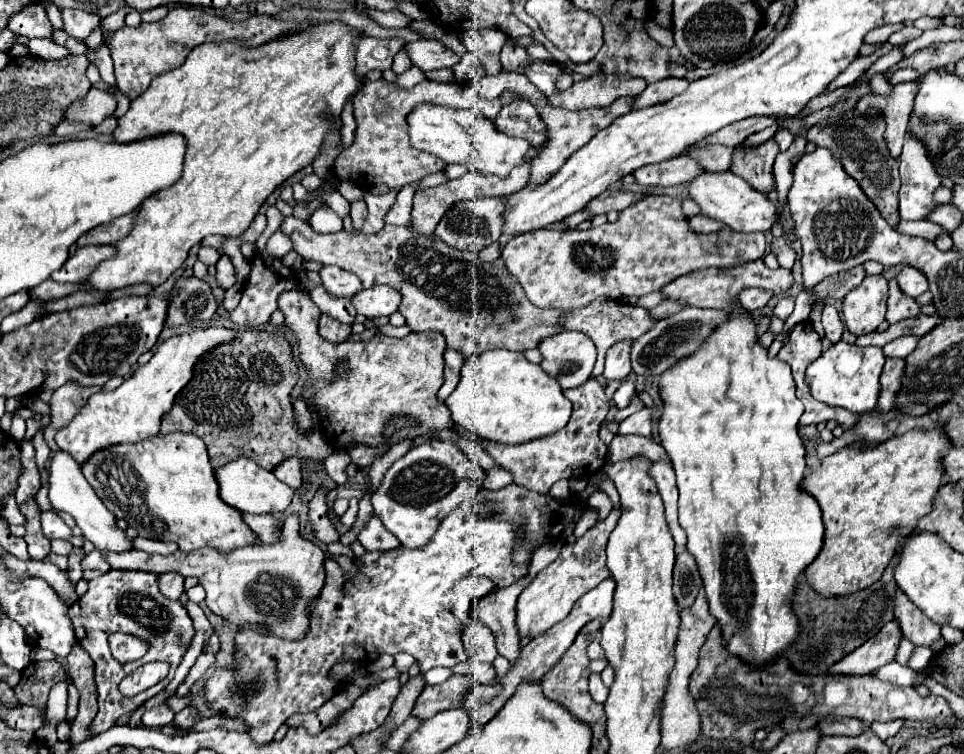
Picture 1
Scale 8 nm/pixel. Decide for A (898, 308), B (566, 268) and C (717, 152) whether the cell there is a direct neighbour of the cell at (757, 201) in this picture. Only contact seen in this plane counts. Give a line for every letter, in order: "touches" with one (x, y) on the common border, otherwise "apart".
A: apart
B: touches (743, 232)
C: touches (715, 171)

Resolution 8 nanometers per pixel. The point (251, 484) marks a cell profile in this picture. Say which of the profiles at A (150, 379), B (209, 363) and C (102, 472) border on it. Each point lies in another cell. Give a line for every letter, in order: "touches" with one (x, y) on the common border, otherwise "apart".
A: apart
B: touches (246, 458)
C: touches (221, 497)

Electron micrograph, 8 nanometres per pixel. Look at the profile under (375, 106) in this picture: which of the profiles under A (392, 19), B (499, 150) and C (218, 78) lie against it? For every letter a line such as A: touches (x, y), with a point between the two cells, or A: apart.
A: apart
B: touches (436, 105)
C: touches (359, 90)

